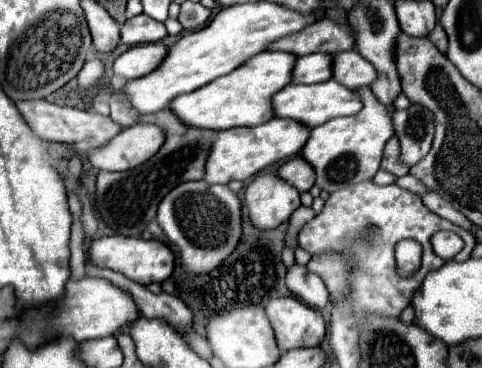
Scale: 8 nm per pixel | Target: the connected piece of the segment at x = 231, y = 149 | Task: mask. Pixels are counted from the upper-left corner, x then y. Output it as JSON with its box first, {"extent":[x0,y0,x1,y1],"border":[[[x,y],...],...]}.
{"extent":[205,118,311,184],"border":[[[275,118],[273,122],[269,120],[265,124],[251,128],[229,128],[225,132],[221,130],[217,132],[217,140],[213,142],[213,148],[209,152],[205,182],[229,184],[231,180],[247,180],[269,166],[275,166],[283,160],[289,160],[291,156],[297,156],[305,146],[309,134],[311,128],[307,124],[301,124],[291,118]]]}

